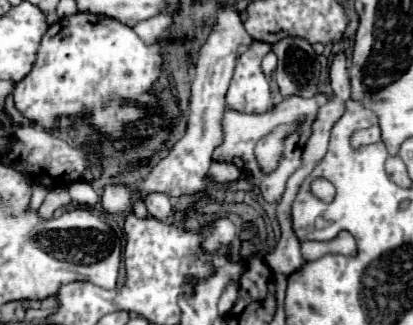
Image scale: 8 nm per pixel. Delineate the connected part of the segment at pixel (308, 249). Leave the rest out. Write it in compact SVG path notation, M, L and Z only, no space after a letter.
M304 241L302 243L302 257L306 261L318 259L318 257L322 257L326 253L328 253L328 243L318 243L318 241Z

